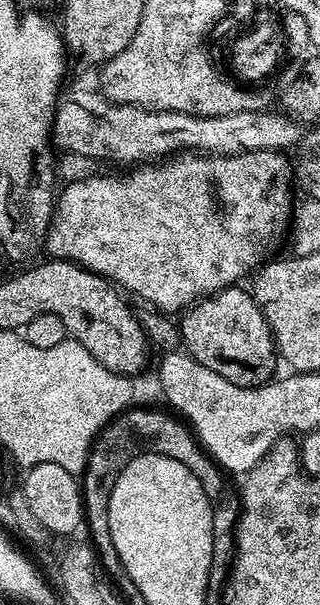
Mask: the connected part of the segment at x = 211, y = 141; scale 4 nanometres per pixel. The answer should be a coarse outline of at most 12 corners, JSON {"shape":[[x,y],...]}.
{"shape":[[65,92],[61,150],[93,161],[284,151],[301,124],[270,109],[198,117]]}

